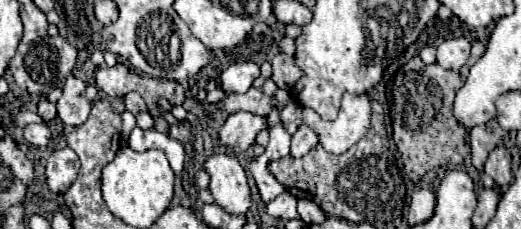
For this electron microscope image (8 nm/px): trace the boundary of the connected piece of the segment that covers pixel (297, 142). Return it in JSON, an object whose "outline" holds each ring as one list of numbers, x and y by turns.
{"outline":[[302,123,298,127,298,131,292,135,292,151,290,151,290,155,292,157,302,157,316,145,318,145,318,133,312,131,306,123]]}

